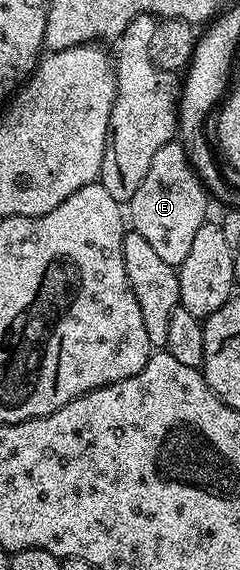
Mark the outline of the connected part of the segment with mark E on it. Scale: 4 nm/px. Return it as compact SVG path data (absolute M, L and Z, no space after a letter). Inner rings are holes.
M175 139L156 151L148 175L144 175L144 183L136 187L136 195L132 195L128 202L128 221L133 232L144 235L144 240L156 250L160 259L164 259L164 263L177 267L188 256L196 231L207 224L206 201L206 187L198 178L190 155L181 140Z

